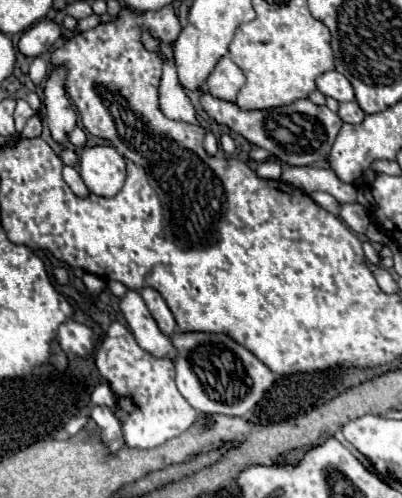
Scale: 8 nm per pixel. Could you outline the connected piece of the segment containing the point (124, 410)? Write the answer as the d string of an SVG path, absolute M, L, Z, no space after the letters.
M112 322L102 346L96 352L96 366L100 374L110 382L118 396L116 418L122 424L122 434L132 448L154 448L162 442L180 436L196 422L196 410L182 398L174 382L174 362L170 358L156 358L142 350L132 332Z

